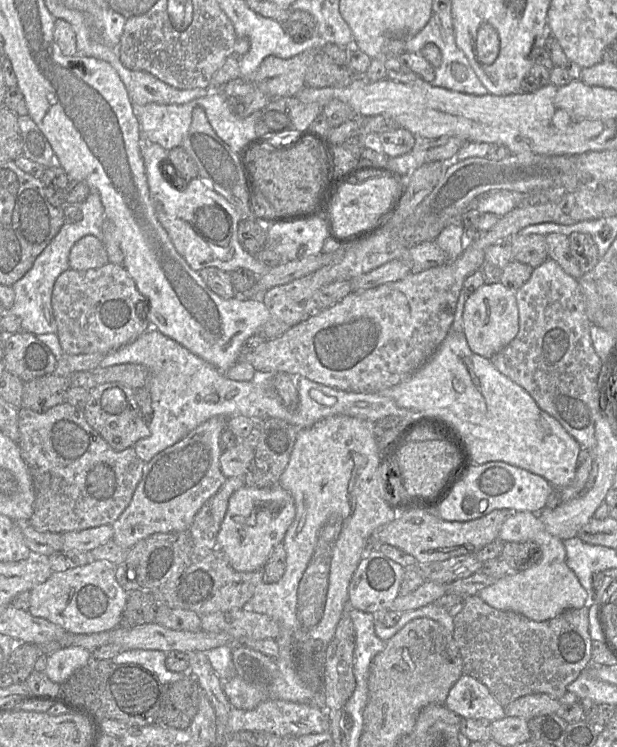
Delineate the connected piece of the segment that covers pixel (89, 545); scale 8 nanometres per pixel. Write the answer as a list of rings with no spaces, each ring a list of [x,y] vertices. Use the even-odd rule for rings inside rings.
[[[108,524],[60,534],[62,538],[62,551],[90,551],[111,541],[113,529]]]

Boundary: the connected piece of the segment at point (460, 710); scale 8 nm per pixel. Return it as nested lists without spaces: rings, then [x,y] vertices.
[[[465,674],[452,686],[444,705],[465,719],[490,723],[506,716],[504,707],[492,696],[487,686]]]

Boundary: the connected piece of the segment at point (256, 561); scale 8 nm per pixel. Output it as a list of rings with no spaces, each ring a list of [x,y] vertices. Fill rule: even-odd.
[[[244,485],[229,498],[226,514],[217,534],[216,547],[221,550],[233,569],[249,572],[262,569],[273,548],[282,543],[295,517],[292,496],[280,485],[266,488]]]

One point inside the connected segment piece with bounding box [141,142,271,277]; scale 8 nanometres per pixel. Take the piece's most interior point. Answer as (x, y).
(202, 225)

